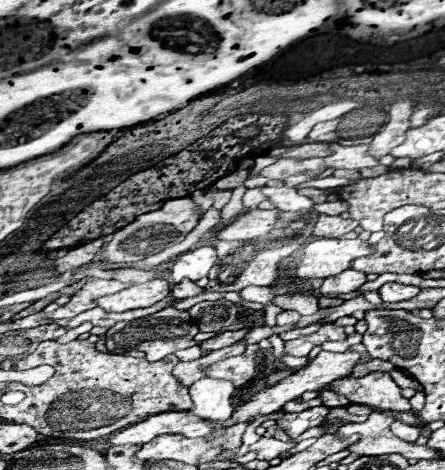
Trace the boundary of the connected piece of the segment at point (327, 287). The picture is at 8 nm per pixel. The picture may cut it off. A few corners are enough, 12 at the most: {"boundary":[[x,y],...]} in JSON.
{"boundary":[[345,270],[325,278],[321,294],[347,294],[367,282],[365,272]]}

